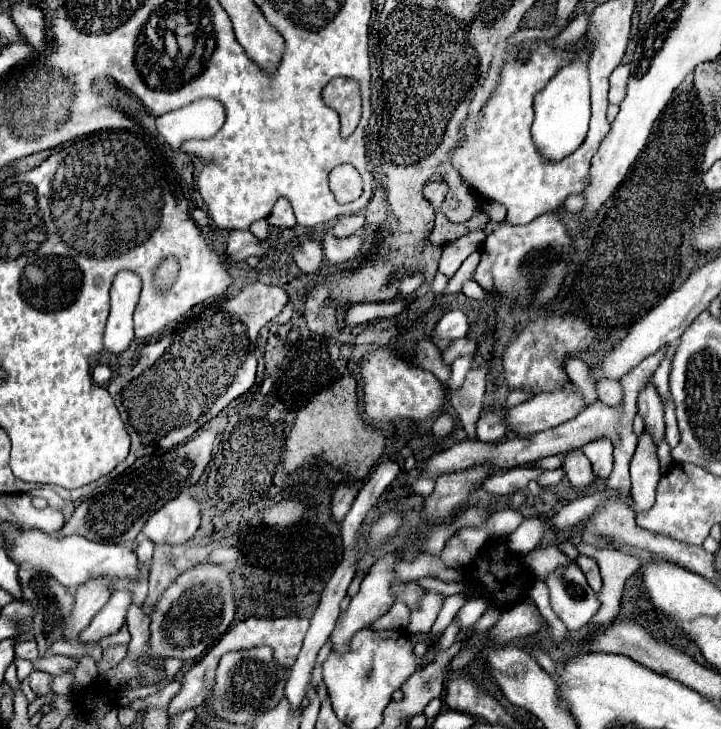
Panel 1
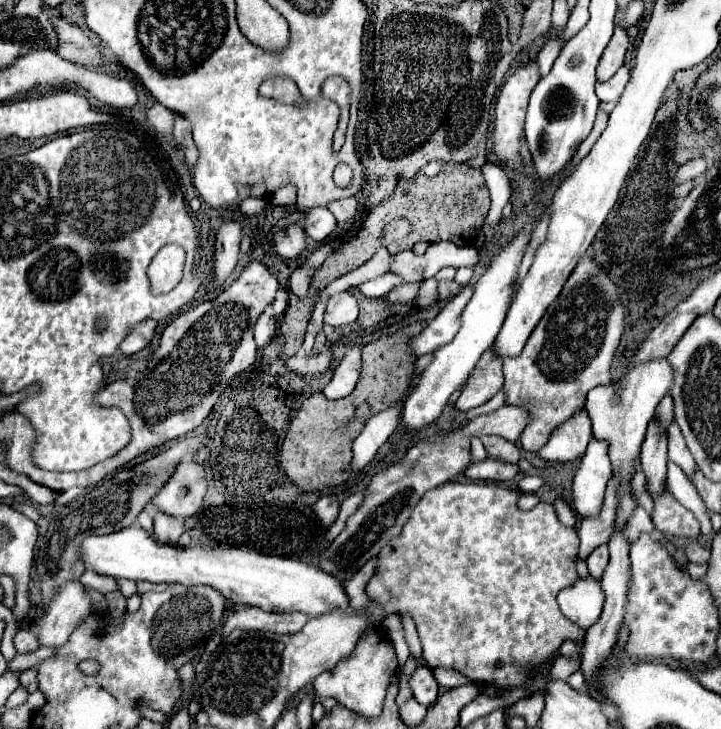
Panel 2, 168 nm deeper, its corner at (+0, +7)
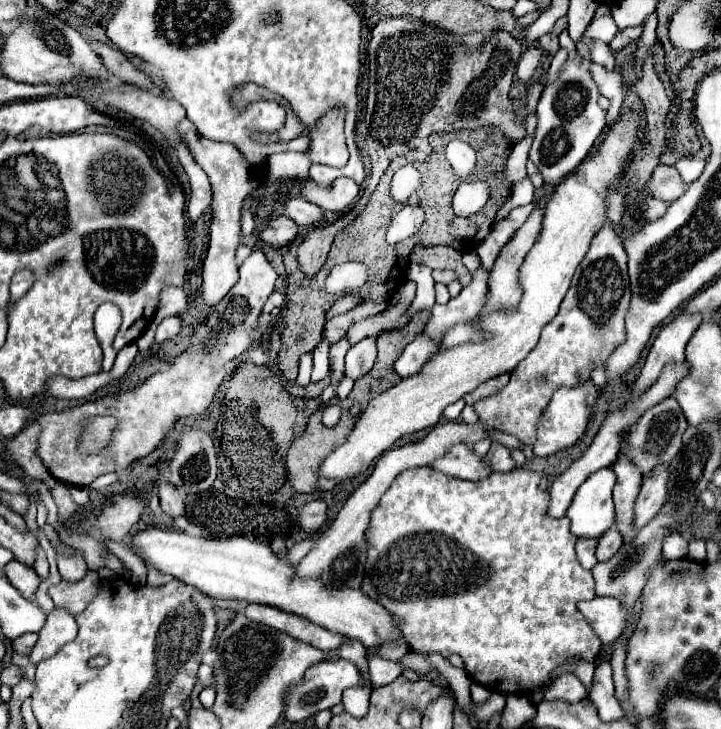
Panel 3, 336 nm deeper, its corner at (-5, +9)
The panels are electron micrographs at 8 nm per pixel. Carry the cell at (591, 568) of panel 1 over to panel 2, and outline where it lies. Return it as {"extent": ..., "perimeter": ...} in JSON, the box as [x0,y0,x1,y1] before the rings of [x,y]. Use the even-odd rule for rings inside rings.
{"extent":[586,545,608,579],"perimeter":[[[600,545],[598,549],[594,549],[588,557],[586,557],[586,565],[588,565],[588,571],[594,579],[600,579],[606,565],[608,565],[608,547],[606,545]]]}

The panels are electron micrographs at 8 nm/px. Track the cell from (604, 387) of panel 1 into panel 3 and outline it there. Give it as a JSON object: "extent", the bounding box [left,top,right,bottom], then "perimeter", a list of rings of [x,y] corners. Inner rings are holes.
{"extent":[473,223,631,445],"perimeter":[[[605,223],[591,239],[589,251],[573,275],[571,289],[567,291],[559,313],[543,327],[539,343],[511,371],[511,381],[501,391],[487,399],[479,399],[473,405],[479,415],[479,423],[483,423],[485,429],[495,427],[509,435],[519,433],[519,441],[531,445],[537,419],[545,409],[545,403],[549,403],[549,395],[553,395],[561,385],[577,385],[589,379],[593,361],[601,361],[605,365],[607,355],[617,347],[617,343],[621,343],[625,337],[629,299],[631,291],[625,247],[613,227]]]}

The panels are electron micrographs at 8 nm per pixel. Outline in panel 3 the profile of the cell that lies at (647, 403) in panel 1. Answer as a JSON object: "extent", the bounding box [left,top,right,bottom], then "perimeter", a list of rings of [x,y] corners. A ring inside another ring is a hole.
{"extent":[635,465,669,529],"perimeter":[[[665,465],[655,467],[655,471],[651,471],[651,475],[645,477],[643,487],[637,495],[637,503],[635,503],[637,529],[645,527],[653,519],[653,515],[663,507],[667,499],[667,477],[669,477],[669,471]]]}

